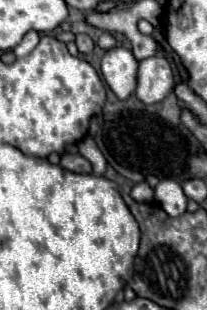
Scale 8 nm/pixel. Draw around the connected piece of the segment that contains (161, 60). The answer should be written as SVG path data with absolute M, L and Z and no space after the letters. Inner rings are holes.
M149 56L139 64L137 98L145 104L161 102L173 90L173 70L165 56Z

